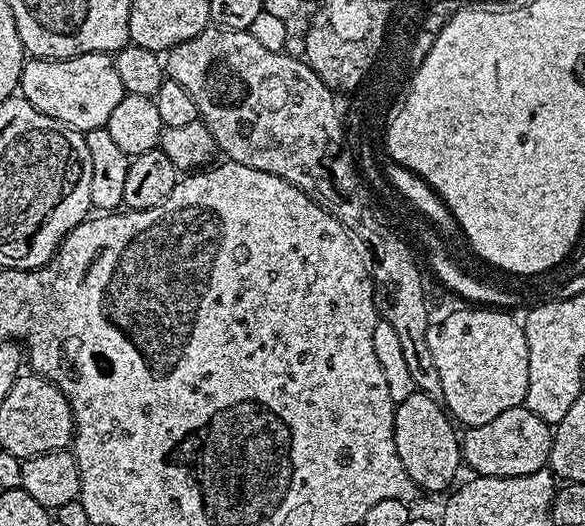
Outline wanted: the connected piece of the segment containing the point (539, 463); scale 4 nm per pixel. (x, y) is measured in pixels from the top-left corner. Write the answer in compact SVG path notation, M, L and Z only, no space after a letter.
M522 405L496 415L489 423L469 426L461 434L462 460L480 477L519 477L547 468L550 459L551 426L540 415L532 415Z

